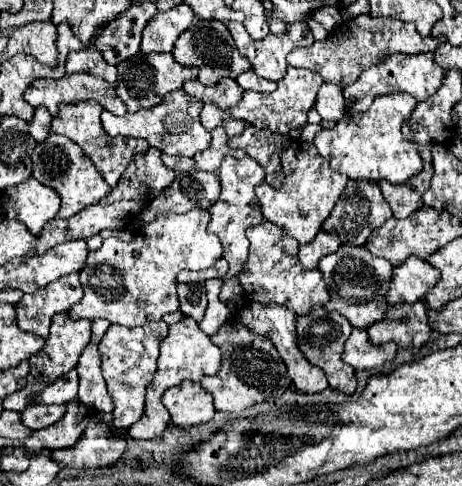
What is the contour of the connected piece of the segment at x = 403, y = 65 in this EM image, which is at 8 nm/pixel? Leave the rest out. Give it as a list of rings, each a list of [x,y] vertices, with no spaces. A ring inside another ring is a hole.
[[[434,52],[426,54],[390,54],[382,64],[366,68],[360,78],[344,88],[344,98],[346,98],[346,110],[348,112],[366,112],[370,108],[374,96],[380,94],[394,94],[394,92],[408,92],[416,100],[426,100],[438,92],[442,86],[442,76],[444,70],[434,62]]]

